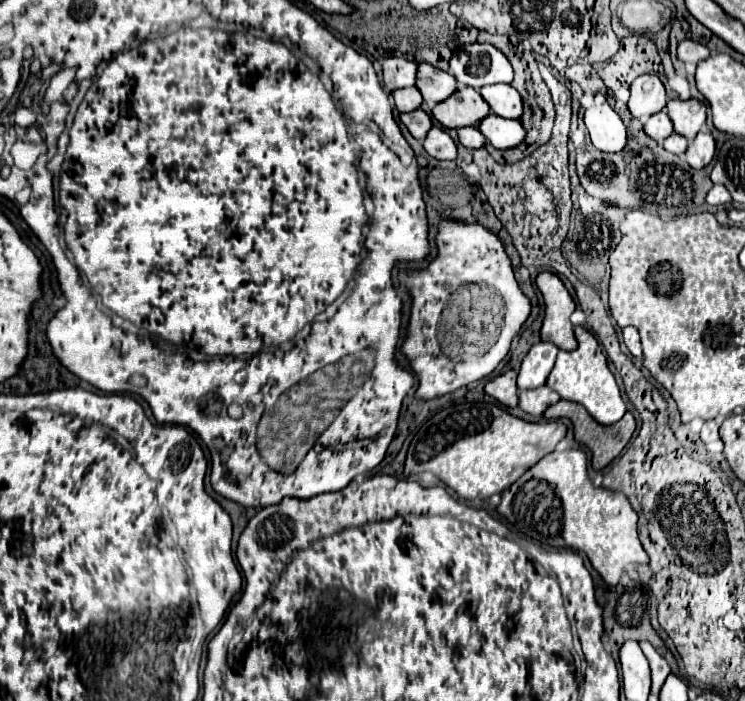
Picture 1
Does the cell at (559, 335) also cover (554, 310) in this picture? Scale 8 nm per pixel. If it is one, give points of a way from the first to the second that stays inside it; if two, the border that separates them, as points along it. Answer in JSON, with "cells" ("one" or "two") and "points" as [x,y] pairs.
{"cells":"one","points":[[556,325]]}

